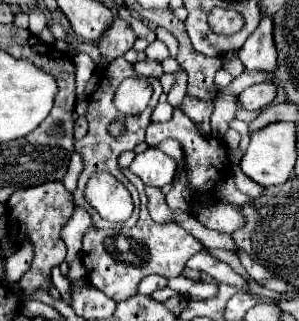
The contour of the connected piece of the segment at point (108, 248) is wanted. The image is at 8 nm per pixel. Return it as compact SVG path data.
M122 169L122 173L136 185L140 193L140 219L134 227L130 229L96 229L90 227L84 235L84 251L82 251L82 263L86 267L86 277L90 281L92 275L92 285L106 293L114 301L124 301L130 299L132 295L138 293L138 283L146 275L164 275L164 277L178 277L192 253L198 253L204 249L204 245L192 237L186 229L182 229L176 223L154 223L148 215L146 209L146 193L144 193L144 183L130 171Z

